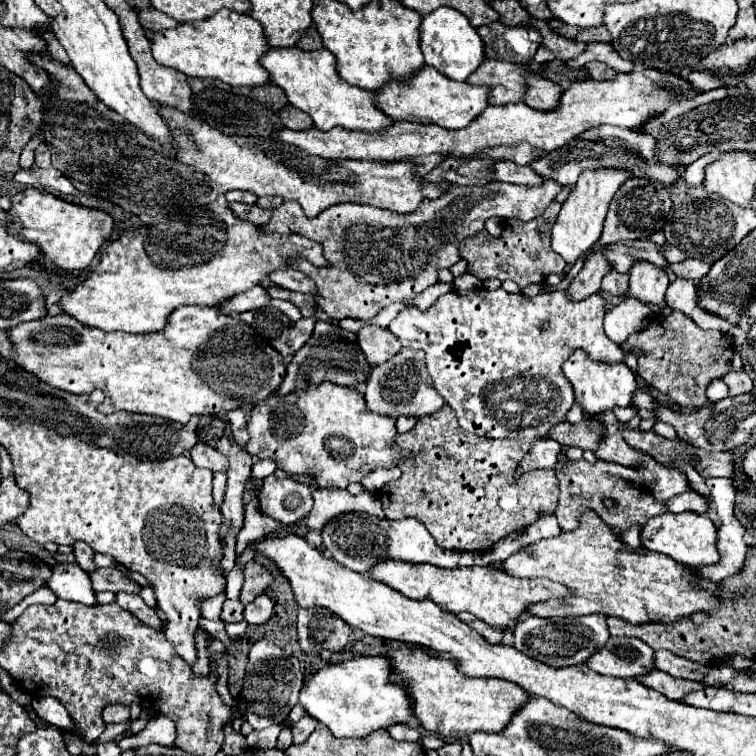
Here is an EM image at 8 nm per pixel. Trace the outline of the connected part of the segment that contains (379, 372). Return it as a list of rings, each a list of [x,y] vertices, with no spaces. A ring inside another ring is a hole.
[[[408,347],[400,349],[396,357],[390,357],[388,361],[372,367],[368,381],[366,381],[366,391],[364,399],[370,411],[388,415],[388,417],[398,417],[398,415],[414,415],[414,417],[426,417],[436,413],[446,401],[436,393],[436,387],[432,385],[432,377],[426,369],[424,353],[412,351]]]

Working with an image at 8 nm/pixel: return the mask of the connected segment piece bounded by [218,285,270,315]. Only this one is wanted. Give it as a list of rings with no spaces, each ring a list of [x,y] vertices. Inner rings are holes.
[[[256,285],[256,287],[248,289],[248,291],[242,291],[242,293],[230,297],[230,299],[222,301],[218,305],[218,309],[222,313],[226,313],[226,315],[236,315],[236,313],[242,313],[242,311],[248,311],[248,309],[260,309],[268,301],[270,301],[270,297],[268,297],[266,289],[260,287],[260,285]]]

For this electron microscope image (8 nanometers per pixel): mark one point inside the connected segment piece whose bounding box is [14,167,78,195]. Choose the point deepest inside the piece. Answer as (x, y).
(41, 178)

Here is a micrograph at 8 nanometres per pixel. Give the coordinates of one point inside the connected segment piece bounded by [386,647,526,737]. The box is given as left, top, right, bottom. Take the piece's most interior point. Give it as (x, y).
(445, 702)

